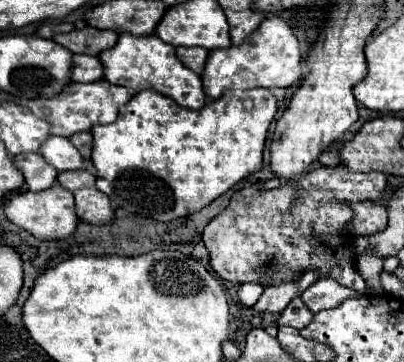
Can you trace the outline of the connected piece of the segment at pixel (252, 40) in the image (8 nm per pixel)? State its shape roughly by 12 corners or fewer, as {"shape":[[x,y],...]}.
{"shape":[[267,17],[241,45],[209,51],[203,91],[289,87],[299,41]]}

